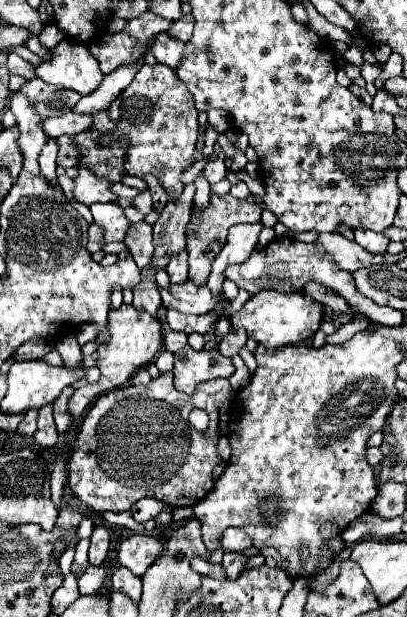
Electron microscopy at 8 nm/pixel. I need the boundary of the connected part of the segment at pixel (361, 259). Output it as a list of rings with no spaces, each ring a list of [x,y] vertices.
[[[321,233],[319,239],[317,239],[317,245],[321,245],[333,257],[333,261],[341,269],[351,271],[351,273],[355,273],[361,267],[369,267],[369,265],[377,265],[377,263],[391,261],[387,255],[367,253],[355,241],[343,237],[339,233]]]

